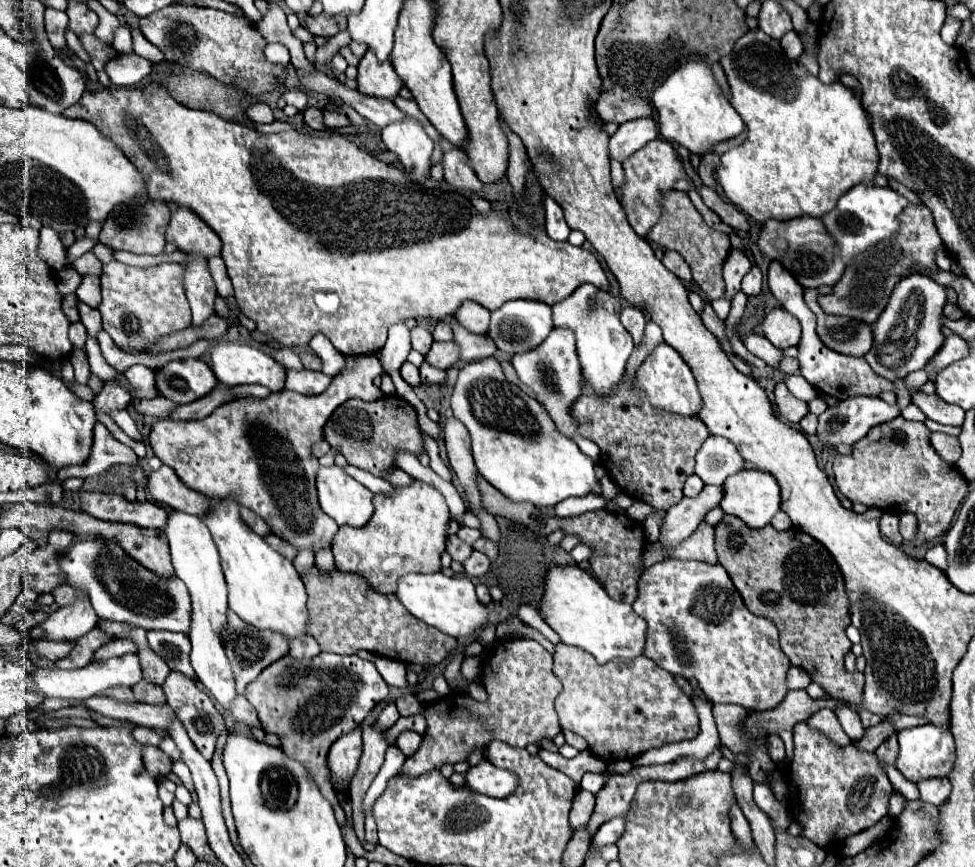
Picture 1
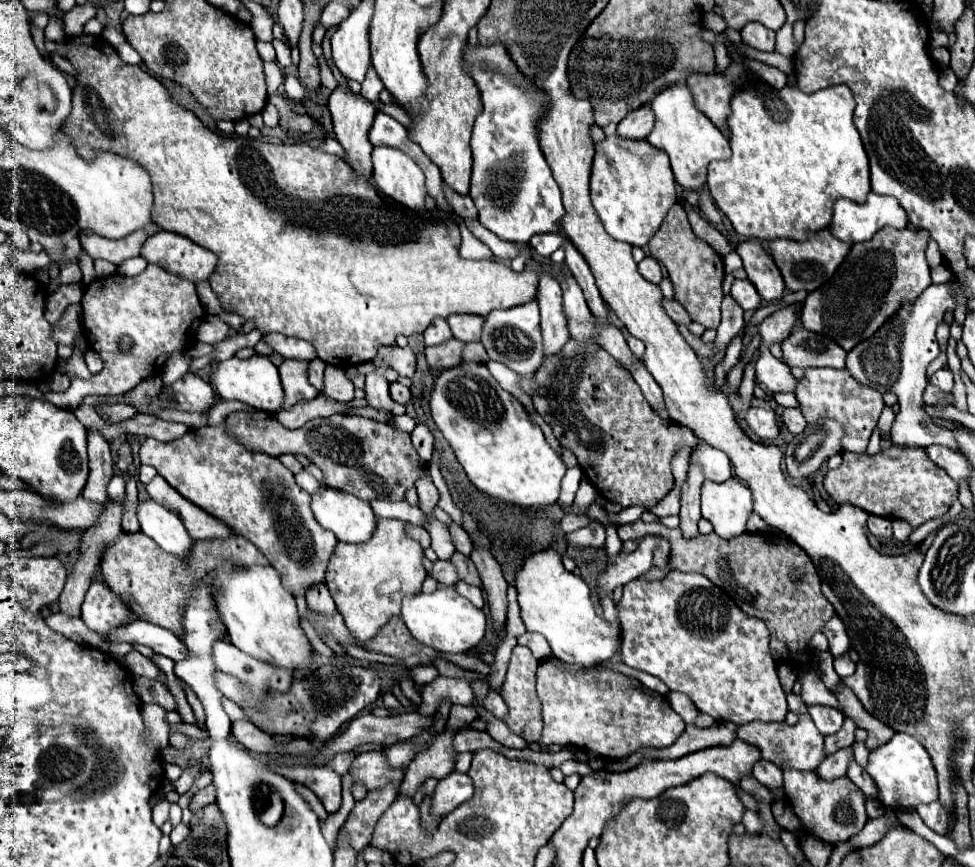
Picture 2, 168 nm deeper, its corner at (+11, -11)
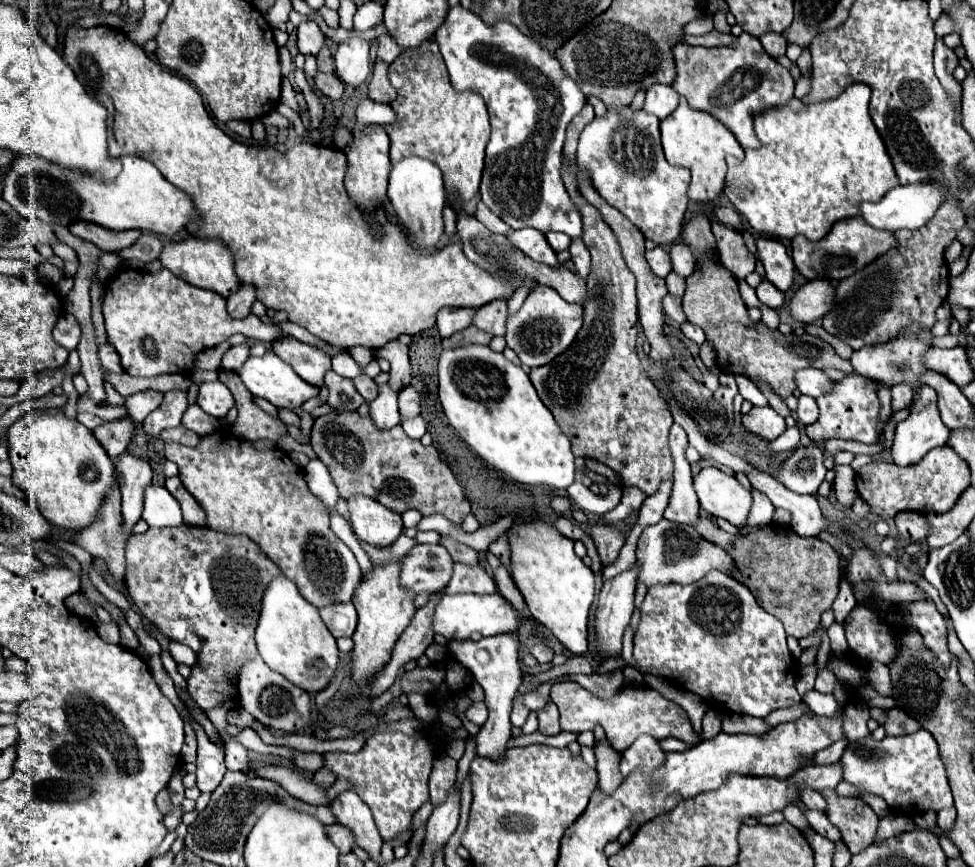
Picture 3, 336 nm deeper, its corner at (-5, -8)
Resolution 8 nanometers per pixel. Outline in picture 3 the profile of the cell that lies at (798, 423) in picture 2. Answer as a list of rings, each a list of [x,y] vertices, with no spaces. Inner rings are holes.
[[[800,395],[798,401],[800,401],[800,403],[798,403],[798,411],[796,411],[798,423],[802,423],[802,425],[812,425],[812,423],[818,419],[816,399],[814,399],[814,397],[808,397],[808,395]]]

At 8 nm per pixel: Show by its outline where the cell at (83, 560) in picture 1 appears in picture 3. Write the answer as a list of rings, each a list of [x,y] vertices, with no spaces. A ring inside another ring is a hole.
[[[98,623],[96,631],[106,643],[120,643],[120,631],[116,623]]]

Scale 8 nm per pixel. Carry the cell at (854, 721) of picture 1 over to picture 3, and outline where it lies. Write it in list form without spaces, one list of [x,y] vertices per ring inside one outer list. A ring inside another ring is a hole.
[[[808,691],[804,693],[802,701],[806,703],[806,707],[816,713],[816,715],[822,715],[822,717],[832,717],[836,715],[836,709],[838,709],[838,701],[834,699],[834,695],[824,695],[824,693],[818,693],[818,691]]]

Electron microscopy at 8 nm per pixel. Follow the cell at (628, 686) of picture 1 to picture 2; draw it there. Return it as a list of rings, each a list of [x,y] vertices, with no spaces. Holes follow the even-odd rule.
[[[548,658],[538,666],[536,688],[544,718],[540,746],[574,746],[608,760],[620,760],[640,748],[666,748],[674,744],[686,728],[684,720],[662,694],[616,670],[570,672],[560,668],[558,658]]]

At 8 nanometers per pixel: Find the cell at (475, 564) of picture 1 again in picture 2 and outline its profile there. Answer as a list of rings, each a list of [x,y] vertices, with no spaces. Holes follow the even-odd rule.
[[[442,560],[434,562],[432,576],[434,576],[440,584],[444,584],[444,586],[454,586],[454,584],[460,580],[456,566],[454,566],[452,562],[442,562]]]

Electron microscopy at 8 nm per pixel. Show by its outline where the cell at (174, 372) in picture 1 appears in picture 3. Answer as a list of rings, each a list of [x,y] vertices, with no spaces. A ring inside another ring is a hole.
[[[210,381],[200,385],[198,405],[212,417],[224,417],[234,407],[234,397],[224,383]]]

